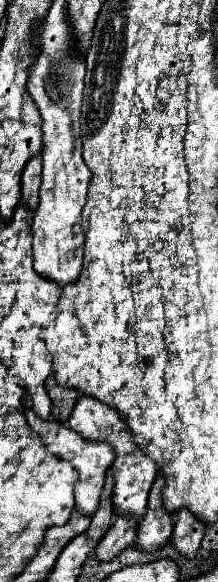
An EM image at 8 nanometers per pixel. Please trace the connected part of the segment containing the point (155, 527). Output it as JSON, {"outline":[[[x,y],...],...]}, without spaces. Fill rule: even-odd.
{"outline":[[[158,471],[158,477],[150,489],[148,497],[148,511],[138,523],[138,537],[136,545],[144,551],[154,551],[160,545],[164,545],[172,535],[172,517],[166,511],[162,503],[162,489],[166,485],[166,479],[162,477],[162,471]]]}

